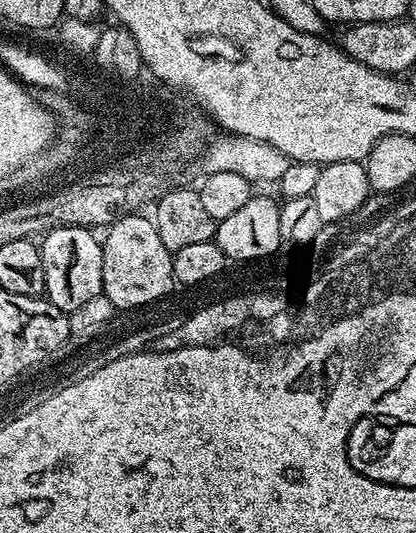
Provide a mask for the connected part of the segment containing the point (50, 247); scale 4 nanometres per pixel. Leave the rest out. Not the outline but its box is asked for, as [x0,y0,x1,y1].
[41,225,103,314]

